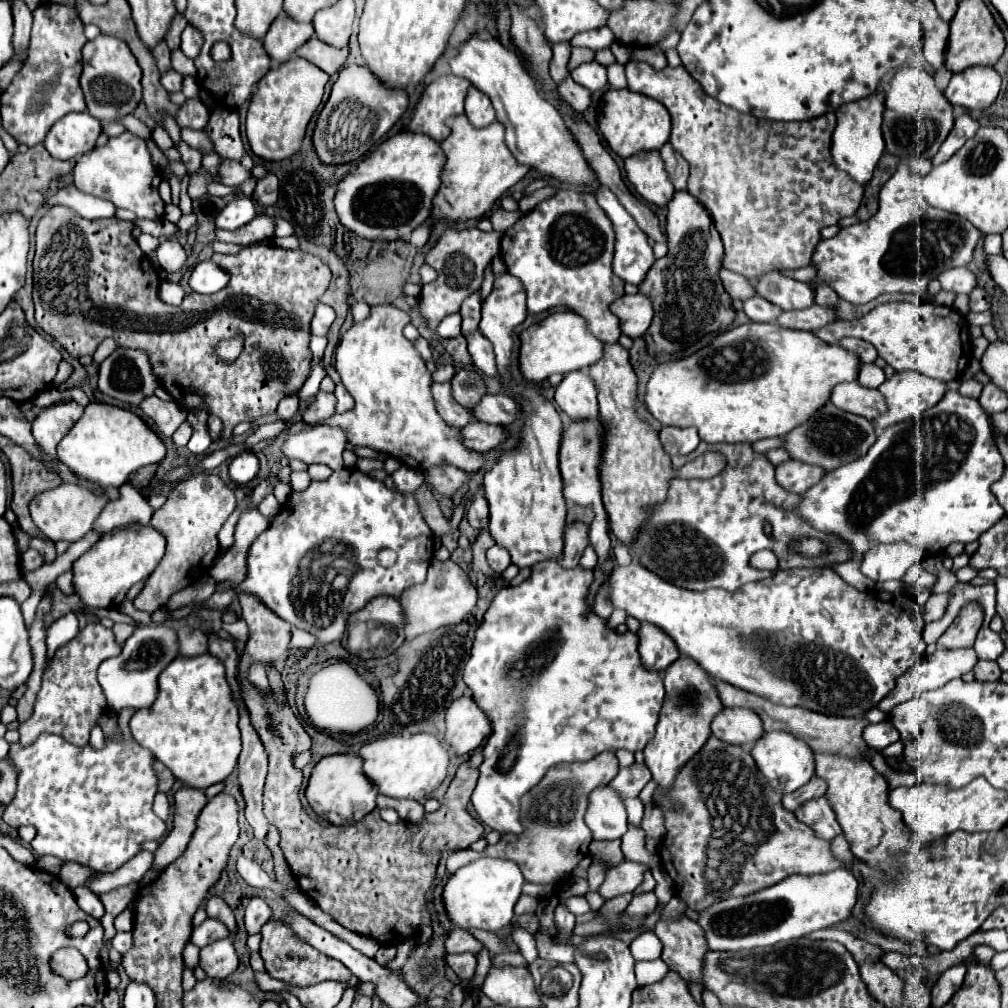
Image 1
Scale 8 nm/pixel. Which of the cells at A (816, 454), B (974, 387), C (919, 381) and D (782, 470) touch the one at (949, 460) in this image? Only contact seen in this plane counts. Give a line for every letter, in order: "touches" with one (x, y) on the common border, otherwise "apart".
A: touches (854, 459)
B: touches (966, 396)
C: touches (913, 416)
D: touches (812, 485)

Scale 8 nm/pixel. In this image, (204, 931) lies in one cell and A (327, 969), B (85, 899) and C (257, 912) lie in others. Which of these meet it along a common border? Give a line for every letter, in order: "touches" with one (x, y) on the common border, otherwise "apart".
A: apart
B: apart
C: apart

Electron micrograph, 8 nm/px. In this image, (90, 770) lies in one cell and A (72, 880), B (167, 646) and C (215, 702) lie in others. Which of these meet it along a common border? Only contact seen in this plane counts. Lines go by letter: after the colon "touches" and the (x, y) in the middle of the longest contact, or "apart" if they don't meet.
A: touches (82, 864)
B: touches (127, 707)
C: touches (136, 741)

